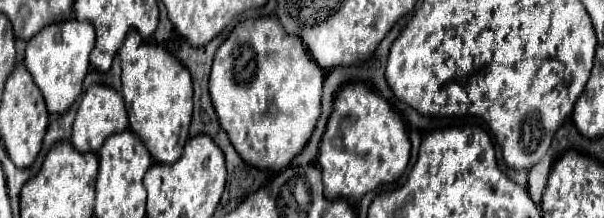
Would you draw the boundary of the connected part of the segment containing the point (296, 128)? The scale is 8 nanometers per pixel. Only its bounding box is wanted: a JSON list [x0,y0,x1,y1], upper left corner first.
[210,17,324,171]

